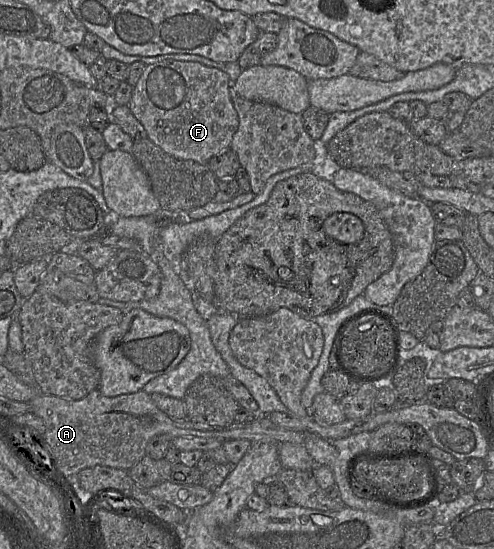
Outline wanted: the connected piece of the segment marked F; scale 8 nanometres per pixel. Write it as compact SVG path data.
M166 59L147 65L133 86L128 108L154 144L174 158L199 164L207 164L215 155L230 149L239 125L229 94L229 76L194 61Z

